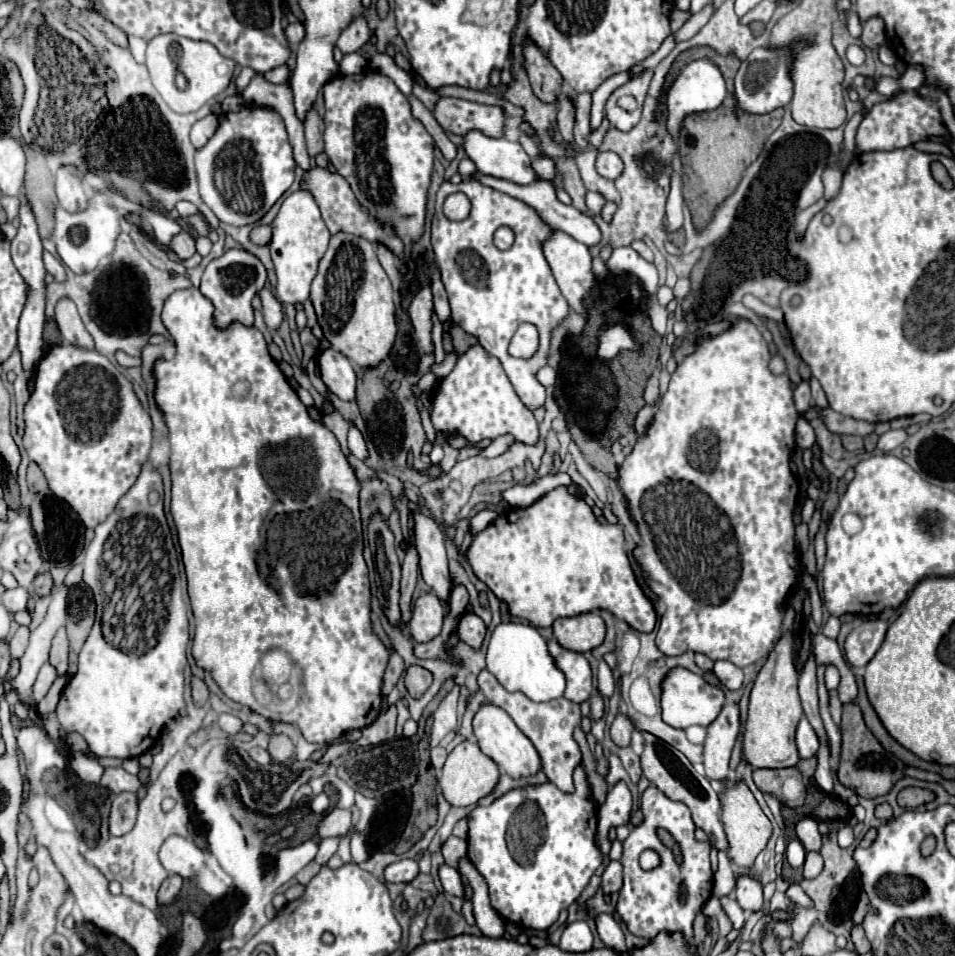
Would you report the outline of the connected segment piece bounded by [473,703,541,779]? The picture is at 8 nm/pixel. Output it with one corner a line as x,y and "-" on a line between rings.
483,703
483,707
477,711
477,715
473,719
473,731
475,731
475,737
477,737
481,751
487,757
491,757
499,765
499,769
503,773
507,773
509,777
521,779
521,777
537,775
541,771
541,757
539,757
537,749
529,741
529,737
525,737
519,731
519,727
513,723
513,719
505,711
501,711
499,707

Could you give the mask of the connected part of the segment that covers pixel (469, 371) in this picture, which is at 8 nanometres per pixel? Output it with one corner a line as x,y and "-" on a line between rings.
479,345
471,347
457,359
455,369
441,381
433,395
433,427
439,431
459,431
469,443
481,439
495,439
497,435
511,435
515,441
535,445
539,441
539,425
529,409
523,407
503,371
499,359
489,359

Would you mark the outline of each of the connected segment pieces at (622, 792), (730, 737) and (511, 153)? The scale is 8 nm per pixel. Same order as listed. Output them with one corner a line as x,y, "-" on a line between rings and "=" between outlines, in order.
623,781
609,789
607,801
599,807
597,821
597,837
595,837
601,852
607,855
611,849
608,832
611,827
627,825
631,817
631,791
=
725,703
719,717
707,727
703,751
705,775
715,781
729,779
729,757
739,735
739,705
=
469,131
463,137
463,149
483,175
509,179
519,185
535,181
531,159
517,141
505,137
493,139
481,131

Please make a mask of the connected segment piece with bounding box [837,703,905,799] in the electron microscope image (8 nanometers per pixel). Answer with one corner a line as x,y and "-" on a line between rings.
855,703
843,705
843,721
841,721
841,765
839,765
839,781
853,789
859,797
875,799
887,795
893,785
905,777
905,765
895,755
887,753
881,743
875,739
875,735
865,727
865,721
861,717
861,711

